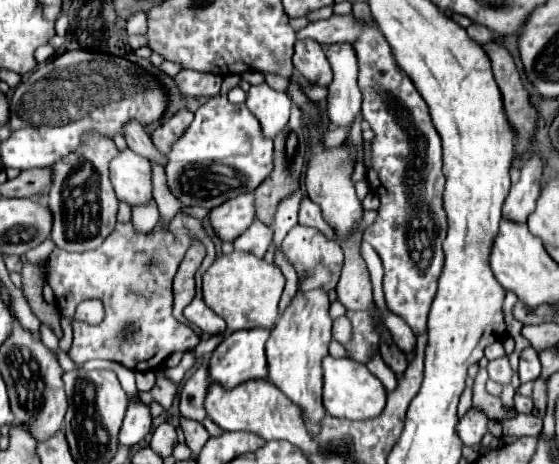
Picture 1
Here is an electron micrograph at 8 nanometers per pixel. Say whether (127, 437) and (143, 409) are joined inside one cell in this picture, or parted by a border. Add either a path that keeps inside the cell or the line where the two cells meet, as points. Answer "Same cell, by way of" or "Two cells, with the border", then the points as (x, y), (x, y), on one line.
Same cell, by way of (130, 435)

